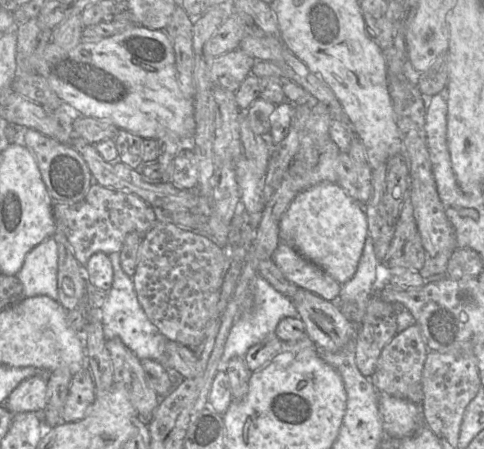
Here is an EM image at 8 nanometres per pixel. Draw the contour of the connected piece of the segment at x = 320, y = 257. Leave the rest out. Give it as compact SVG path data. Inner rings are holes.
M321 182L300 192L279 223L280 241L321 268L340 285L356 272L368 237L364 205L352 199L339 185Z

